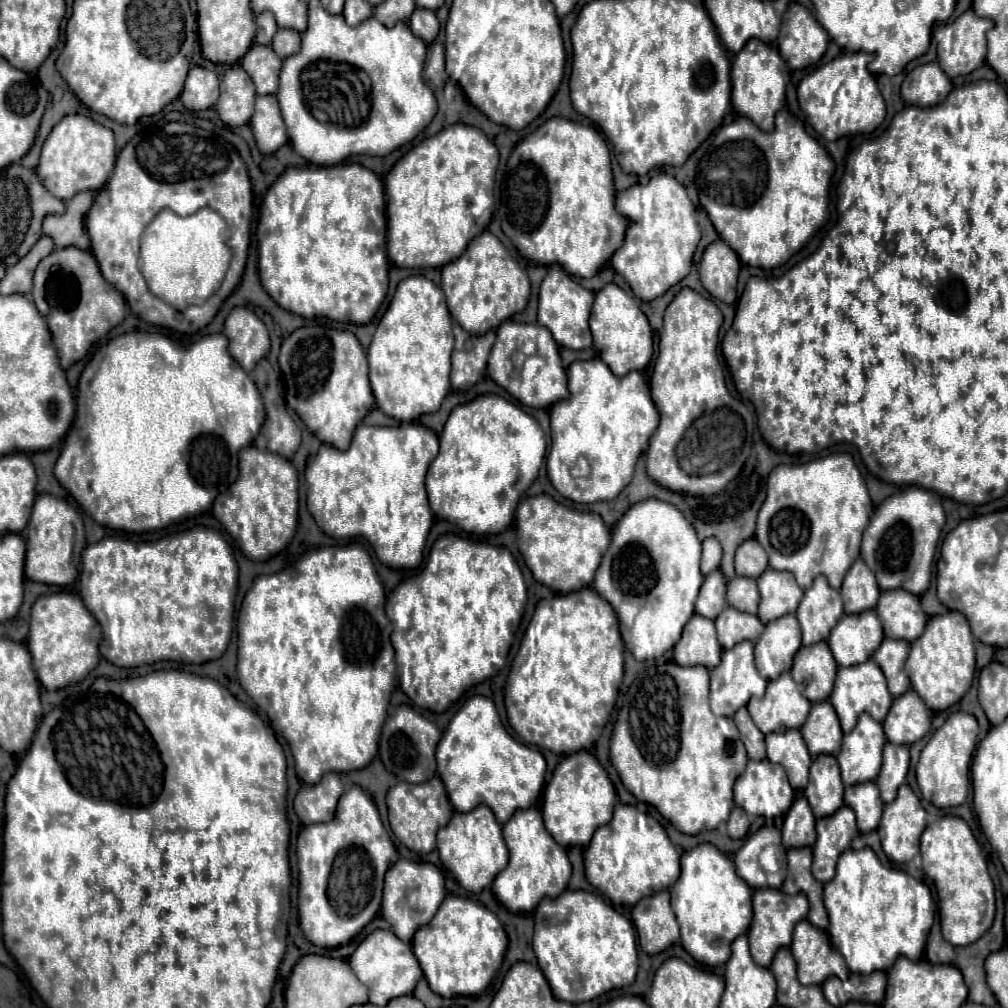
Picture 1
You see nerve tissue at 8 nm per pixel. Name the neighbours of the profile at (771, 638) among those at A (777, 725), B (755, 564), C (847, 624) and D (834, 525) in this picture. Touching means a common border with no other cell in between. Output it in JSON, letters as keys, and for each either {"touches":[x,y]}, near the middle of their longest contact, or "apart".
{"A":{"touches":[779,675]},"B":"apart","C":"apart","D":"apart"}

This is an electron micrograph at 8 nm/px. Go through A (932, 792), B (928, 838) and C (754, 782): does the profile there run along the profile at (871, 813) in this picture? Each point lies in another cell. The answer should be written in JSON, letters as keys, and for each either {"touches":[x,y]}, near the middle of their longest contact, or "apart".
{"A":"apart","B":"apart","C":"apart"}

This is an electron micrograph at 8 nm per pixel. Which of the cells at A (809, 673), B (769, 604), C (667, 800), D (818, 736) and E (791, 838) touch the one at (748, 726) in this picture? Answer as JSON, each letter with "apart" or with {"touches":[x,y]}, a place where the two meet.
{"A":"apart","B":"apart","C":{"touches":[744,747]},"D":"apart","E":"apart"}

